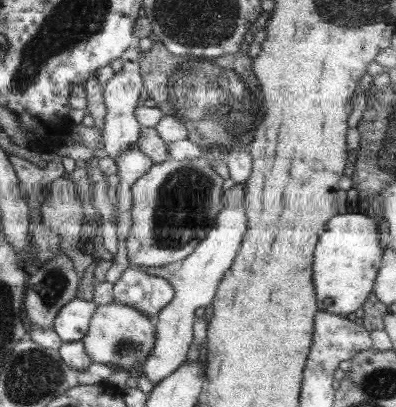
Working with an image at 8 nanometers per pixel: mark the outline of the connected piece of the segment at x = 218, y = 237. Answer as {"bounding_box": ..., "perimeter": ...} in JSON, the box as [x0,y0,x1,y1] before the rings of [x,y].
{"bounding_box":[141,184,246,386],"perimeter":[[[234,184],[225,190],[223,209],[218,213],[217,223],[205,233],[205,238],[188,256],[179,261],[176,267],[171,263],[162,267],[144,268],[150,276],[162,277],[173,285],[173,301],[160,308],[154,323],[157,330],[156,342],[149,358],[142,364],[141,375],[146,376],[153,386],[170,376],[186,361],[186,352],[193,340],[193,325],[196,320],[194,311],[212,303],[222,275],[230,270],[246,229],[245,184]]]}

